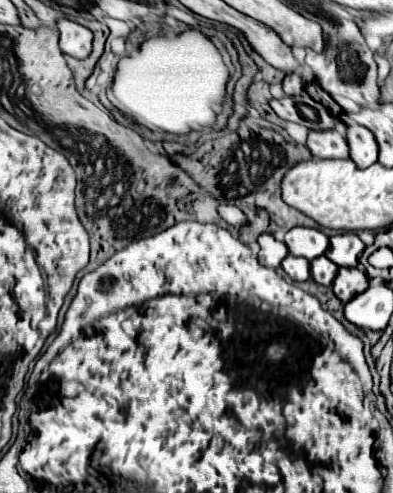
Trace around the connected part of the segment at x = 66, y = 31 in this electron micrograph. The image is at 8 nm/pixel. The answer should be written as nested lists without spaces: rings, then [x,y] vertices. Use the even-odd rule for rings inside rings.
[[[68,18],[58,20],[58,30],[60,30],[60,50],[64,54],[70,54],[74,58],[86,58],[92,50],[92,32]]]

